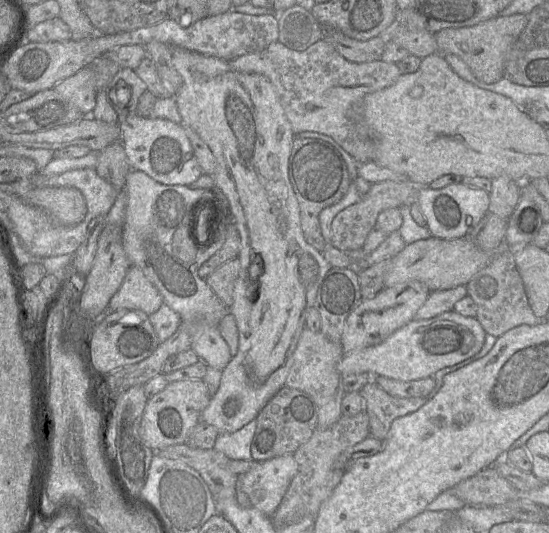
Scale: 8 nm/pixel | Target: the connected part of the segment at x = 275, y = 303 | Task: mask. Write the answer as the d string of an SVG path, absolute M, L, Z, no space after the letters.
M172 47L172 62L175 69L183 78L183 84L174 96L178 111L182 116L182 124L192 128L211 149L216 159L216 169L213 174L213 178L216 186L223 192L229 201L240 237L240 251L237 257L240 261L240 269L234 285L233 302L228 307L229 313L234 316L238 328L238 352L222 370L222 377L218 391L214 397L211 398L206 409L201 413L200 420L216 427L219 434L233 433L241 429L250 421L255 420L259 412L270 401L270 399L285 386L286 378L292 365L292 355L296 349L301 332L305 328L306 315L309 309L313 307L317 290L322 279L333 267L324 258L321 252L306 242L303 236L299 204L288 174L289 158L295 134L272 83L266 77L259 74L248 74L235 71L229 66L228 61L223 59L214 56L207 56L180 47Z

